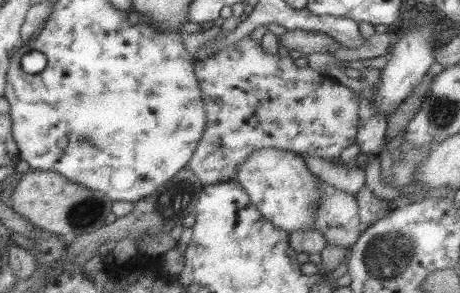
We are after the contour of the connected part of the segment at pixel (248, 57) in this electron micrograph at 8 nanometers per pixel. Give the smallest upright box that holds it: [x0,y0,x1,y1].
[186,34,360,185]

